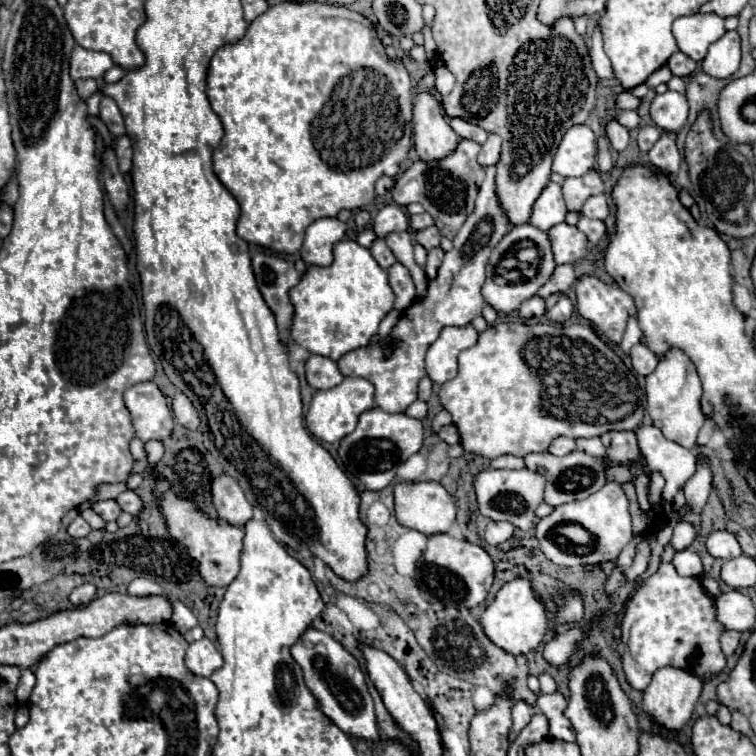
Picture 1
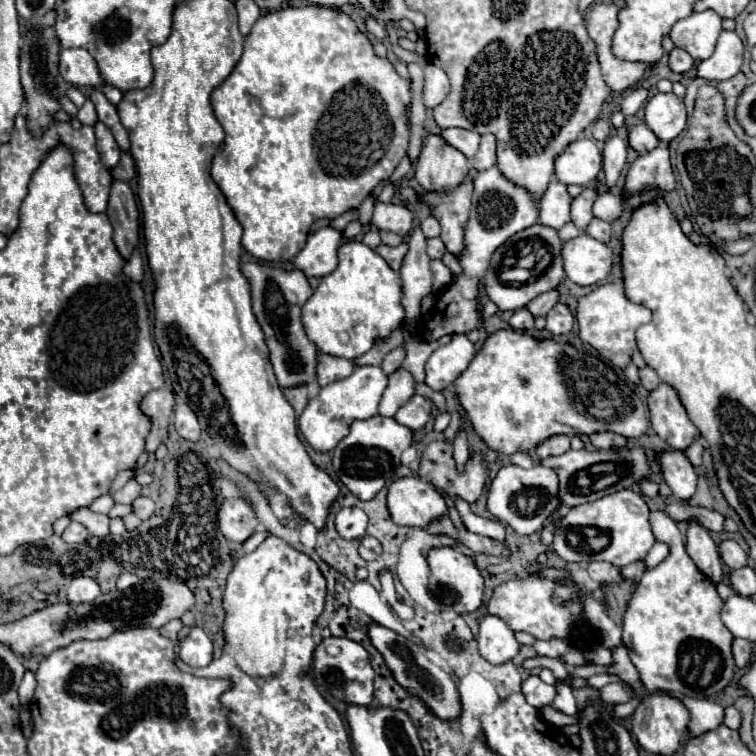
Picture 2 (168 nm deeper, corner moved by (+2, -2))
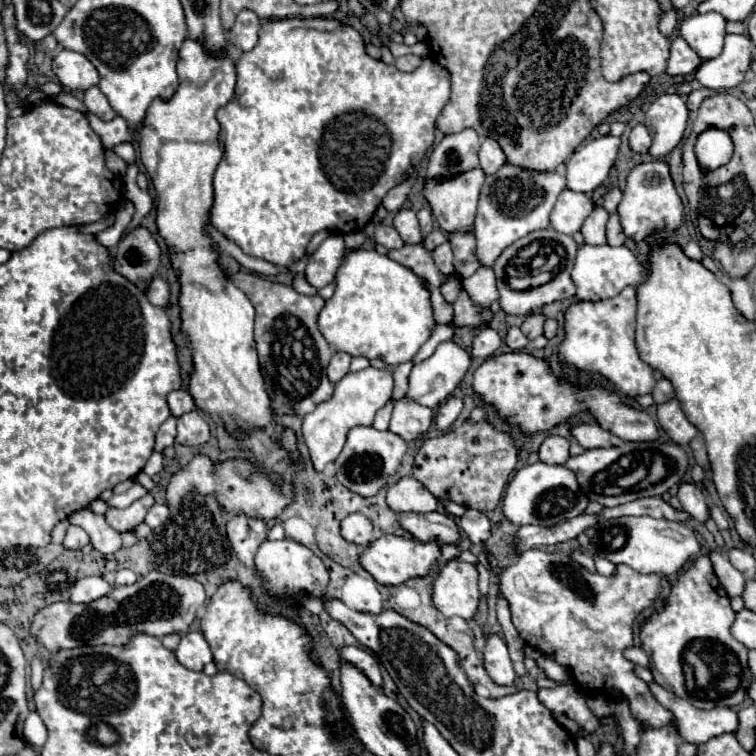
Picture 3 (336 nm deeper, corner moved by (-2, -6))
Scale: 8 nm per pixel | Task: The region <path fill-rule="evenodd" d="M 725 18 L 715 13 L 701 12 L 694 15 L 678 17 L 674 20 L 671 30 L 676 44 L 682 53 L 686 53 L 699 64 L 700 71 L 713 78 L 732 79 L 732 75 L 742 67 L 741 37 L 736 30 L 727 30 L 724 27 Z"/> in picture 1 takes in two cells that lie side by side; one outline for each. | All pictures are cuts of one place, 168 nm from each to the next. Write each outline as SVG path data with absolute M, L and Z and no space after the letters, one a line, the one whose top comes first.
M699 12L678 17L674 20L671 30L679 50L699 64L706 57L709 45L726 33L724 24L725 18L715 13Z
M727 30L723 37L709 45L706 57L699 63L700 71L725 80L732 79L742 66L741 37L736 30Z

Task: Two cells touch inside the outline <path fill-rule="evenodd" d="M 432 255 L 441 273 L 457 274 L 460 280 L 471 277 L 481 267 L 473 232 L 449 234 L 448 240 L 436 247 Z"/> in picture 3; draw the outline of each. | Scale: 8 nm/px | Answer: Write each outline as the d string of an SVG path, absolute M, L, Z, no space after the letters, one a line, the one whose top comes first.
M473 232L452 233L449 234L448 240L453 251L455 274L460 280L474 275L481 264L476 256L476 238Z
M449 240L442 243L439 247L434 249L432 252L435 265L441 271L441 273L445 273L451 275L455 274L455 268L453 264L453 251L451 249L451 245Z

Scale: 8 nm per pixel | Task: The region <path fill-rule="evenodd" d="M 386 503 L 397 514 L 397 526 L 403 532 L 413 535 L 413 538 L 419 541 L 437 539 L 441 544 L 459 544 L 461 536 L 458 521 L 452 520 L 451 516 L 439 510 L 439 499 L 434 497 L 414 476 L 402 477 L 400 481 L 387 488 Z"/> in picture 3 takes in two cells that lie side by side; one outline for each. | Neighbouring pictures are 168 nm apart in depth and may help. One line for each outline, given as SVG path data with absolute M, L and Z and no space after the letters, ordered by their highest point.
M405 476L387 488L386 503L394 513L430 513L440 509L434 497L414 476Z
M444 511L430 513L398 513L397 526L419 541L437 539L441 544L457 545L461 539L458 521Z

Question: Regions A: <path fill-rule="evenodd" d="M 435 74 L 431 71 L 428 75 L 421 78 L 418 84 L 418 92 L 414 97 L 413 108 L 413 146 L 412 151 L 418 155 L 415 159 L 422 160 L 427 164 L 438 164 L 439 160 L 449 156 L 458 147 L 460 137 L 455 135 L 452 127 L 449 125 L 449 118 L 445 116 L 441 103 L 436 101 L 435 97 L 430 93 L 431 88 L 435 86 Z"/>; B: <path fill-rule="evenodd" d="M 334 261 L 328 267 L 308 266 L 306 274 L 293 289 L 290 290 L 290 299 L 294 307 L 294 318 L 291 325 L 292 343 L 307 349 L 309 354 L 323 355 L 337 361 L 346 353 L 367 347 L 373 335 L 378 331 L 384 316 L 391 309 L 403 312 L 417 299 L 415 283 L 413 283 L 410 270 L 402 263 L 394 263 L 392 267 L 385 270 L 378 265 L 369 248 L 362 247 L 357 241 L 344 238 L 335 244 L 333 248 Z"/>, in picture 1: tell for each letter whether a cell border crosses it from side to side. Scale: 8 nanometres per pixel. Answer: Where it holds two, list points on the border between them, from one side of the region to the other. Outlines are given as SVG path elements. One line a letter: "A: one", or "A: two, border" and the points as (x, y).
A: one
B: two, border (387, 270), (388, 282), (394, 295), (393, 308)

